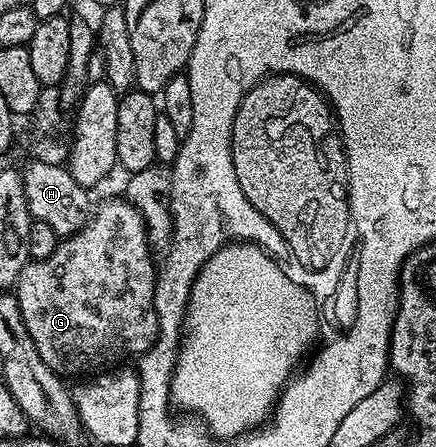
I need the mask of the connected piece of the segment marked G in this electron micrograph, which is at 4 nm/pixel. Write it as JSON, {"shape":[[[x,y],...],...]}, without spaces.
{"shape":[[[106,199],[93,208],[86,223],[74,235],[67,235],[48,257],[27,262],[18,274],[16,294],[24,325],[36,341],[36,350],[44,357],[44,365],[57,375],[93,376],[103,369],[114,369],[125,359],[142,355],[158,336],[158,318],[154,308],[156,259],[152,256],[144,217],[125,199]]]}

